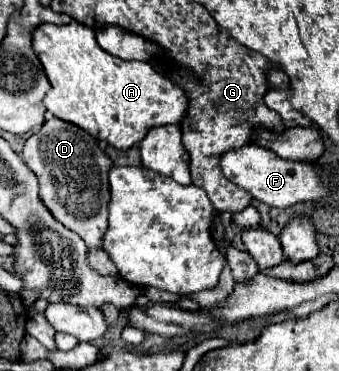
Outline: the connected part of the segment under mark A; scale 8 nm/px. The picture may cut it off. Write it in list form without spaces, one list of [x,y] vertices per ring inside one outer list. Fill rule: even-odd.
[[[71,21],[69,25],[41,25],[33,33],[33,47],[53,87],[43,99],[47,111],[67,123],[85,129],[91,137],[107,141],[119,151],[129,151],[131,147],[139,145],[149,129],[165,123],[179,123],[185,115],[187,101],[179,85],[157,73],[149,63],[123,61],[103,51],[95,41],[95,31],[87,25],[81,25],[77,21]]]

